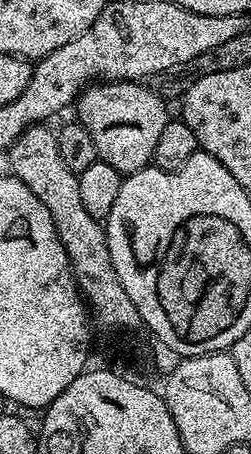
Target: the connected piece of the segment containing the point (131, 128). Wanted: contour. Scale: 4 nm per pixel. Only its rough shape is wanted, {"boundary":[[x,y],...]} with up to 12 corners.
{"boundary":[[140,81],[83,90],[74,110],[97,158],[153,164],[165,98]]}

